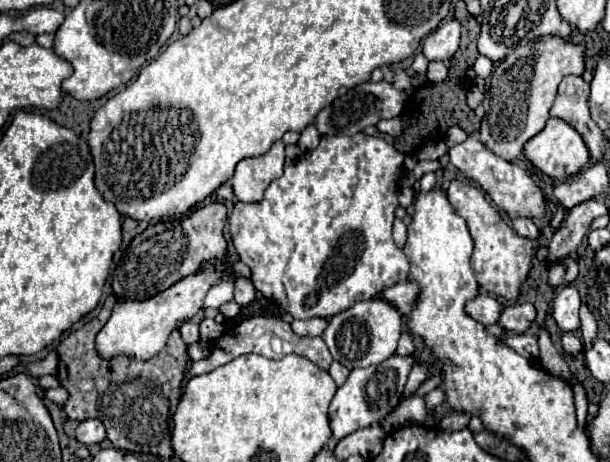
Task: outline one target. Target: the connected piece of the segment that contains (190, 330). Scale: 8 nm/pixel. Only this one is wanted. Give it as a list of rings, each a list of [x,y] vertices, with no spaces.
[[[185,322],[185,324],[181,324],[179,332],[181,332],[181,338],[183,338],[185,344],[199,342],[199,324],[195,324],[195,322]]]

